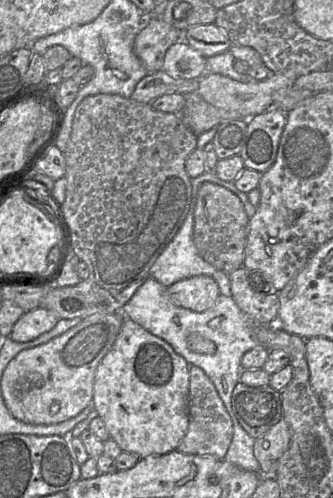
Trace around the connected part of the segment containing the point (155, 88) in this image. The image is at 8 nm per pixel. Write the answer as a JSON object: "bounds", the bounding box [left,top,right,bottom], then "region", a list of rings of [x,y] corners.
{"bounds":[130,69,199,104],"region":[[[162,69],[142,78],[130,98],[139,103],[150,104],[166,94],[197,95],[198,87],[199,79],[173,78]]]}

